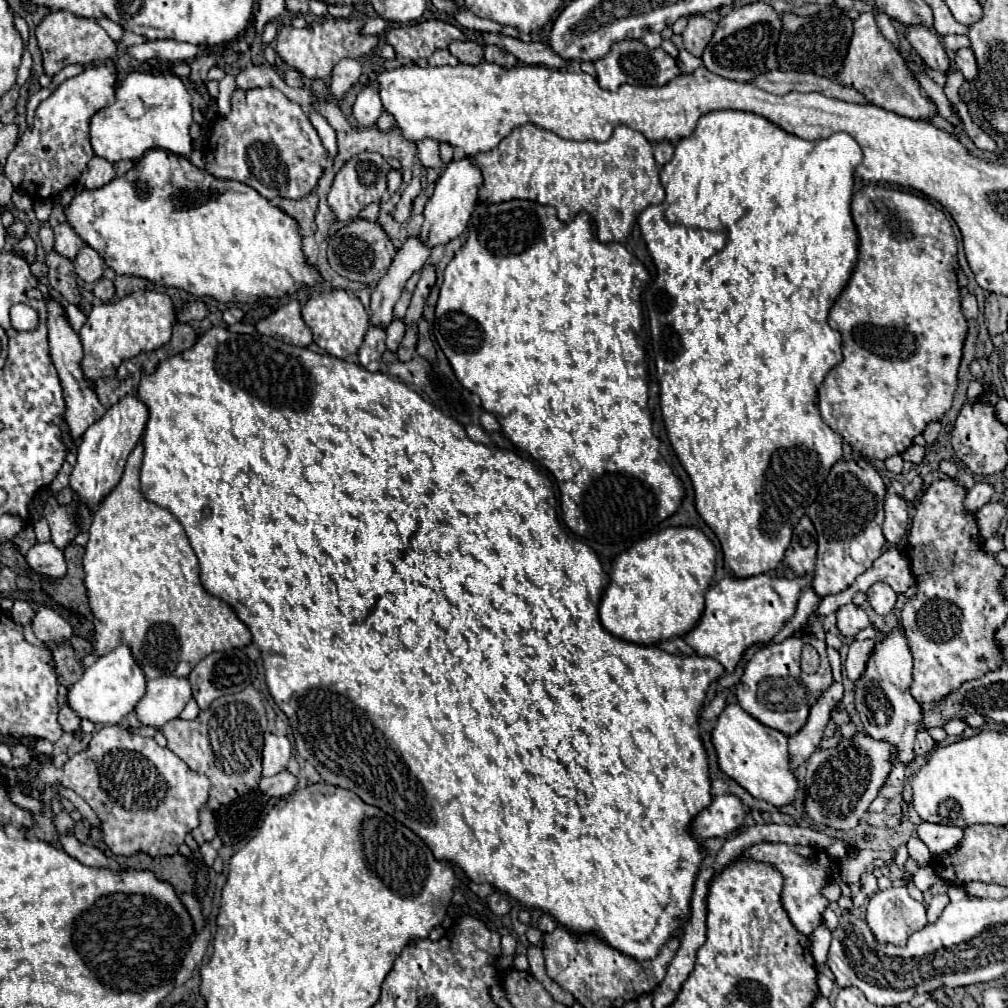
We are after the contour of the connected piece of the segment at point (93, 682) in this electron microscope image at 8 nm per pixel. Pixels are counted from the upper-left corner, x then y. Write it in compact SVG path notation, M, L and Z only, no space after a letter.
M119 645L117 649L109 651L107 655L99 657L85 673L79 677L77 683L71 685L67 703L77 713L79 719L87 719L91 723L99 725L115 725L119 723L129 711L135 709L137 701L145 693L145 675L135 663L131 651L125 645Z

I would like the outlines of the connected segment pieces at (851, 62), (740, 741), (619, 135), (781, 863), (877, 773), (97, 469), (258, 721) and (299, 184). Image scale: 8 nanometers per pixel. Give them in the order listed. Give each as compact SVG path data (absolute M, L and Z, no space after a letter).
M861 13L855 21L855 31L849 43L849 53L845 57L845 65L841 73L833 77L843 87L857 89L871 105L877 105L885 111L893 111L897 115L929 121L937 115L937 105L921 93L919 81L909 69L903 53L891 41L887 41L875 25L875 13Z
M729 703L717 717L717 725L711 733L711 741L717 753L719 769L747 789L755 799L763 799L775 807L783 807L795 799L797 779L789 771L787 737L767 725L761 725L739 703Z
M525 125L505 137L493 151L475 155L473 161L483 173L481 203L529 199L555 207L561 221L571 221L575 213L587 211L595 221L601 243L625 241L639 213L665 199L651 143L641 133L623 125L605 143L571 141L553 131Z
M759 843L745 849L743 855L755 861L771 863L783 873L785 885L783 885L781 901L797 931L809 935L815 927L821 925L821 913L829 905L829 901L821 897L821 887L827 883L827 867L831 867L831 871L835 869L835 861L825 851L815 851L815 847L801 847L787 843Z
M857 731L853 739L841 739L833 749L817 749L807 761L805 773L805 813L817 827L835 831L855 829L863 813L879 795L883 783L893 769L897 749L889 741L877 741L865 731Z
M127 395L119 403L109 407L107 413L97 423L93 423L81 437L81 443L77 447L77 463L73 467L69 487L77 493L77 497L81 497L81 501L85 501L85 505L89 505L91 511L121 481L125 461L143 435L147 415L147 407L135 395Z
M249 685L241 693L219 697L197 719L173 719L161 727L167 737L167 747L179 755L195 773L209 777L211 797L221 805L231 803L249 789L255 789L261 779L261 749L267 731L267 715L259 693Z
M235 89L231 95L231 113L219 115L211 131L211 153L215 161L207 163L207 171L217 179L231 179L253 187L265 199L287 197L301 199L313 191L323 175L325 161L331 161L317 131L309 123L301 105L289 101L279 89Z

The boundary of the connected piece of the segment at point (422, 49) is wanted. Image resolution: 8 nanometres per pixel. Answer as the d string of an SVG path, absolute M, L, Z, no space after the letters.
M437 19L421 21L407 27L393 27L387 33L387 43L395 47L397 55L413 63L429 59L431 53L439 49L447 49L447 45L455 39L465 39L465 35L455 25Z

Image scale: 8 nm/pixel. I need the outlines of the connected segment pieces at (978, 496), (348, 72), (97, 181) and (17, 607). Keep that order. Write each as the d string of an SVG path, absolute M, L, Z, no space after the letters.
M989 481L975 483L965 497L967 511L979 511L983 507L983 503L987 503L991 499L991 495L993 495L993 485Z
M341 59L335 69L333 69L333 75L331 75L331 95L335 99L343 99L351 87L359 81L361 77L361 61L355 61L355 59Z
M93 157L87 163L87 169L83 173L83 185L87 189L95 189L95 187L101 187L101 185L109 183L113 177L115 177L113 165L109 161L101 159L101 157Z
M15 601L13 609L11 609L13 621L17 621L19 625L31 625L33 615L35 615L35 609L27 601Z

